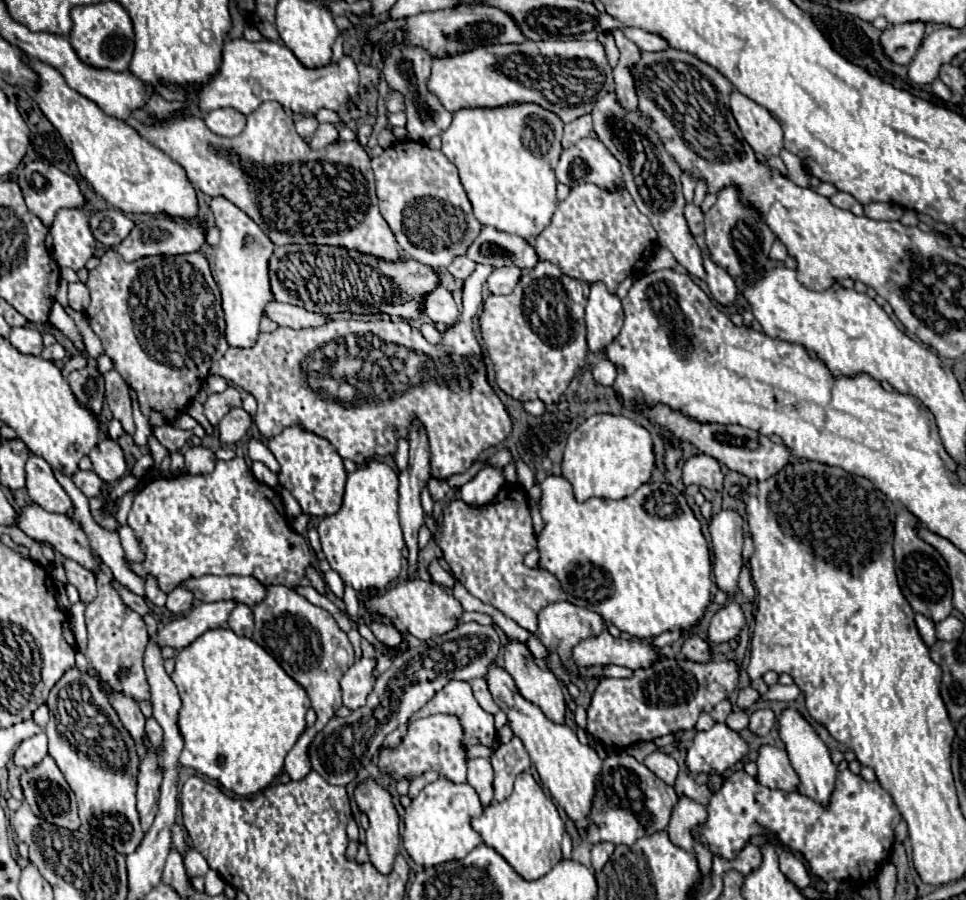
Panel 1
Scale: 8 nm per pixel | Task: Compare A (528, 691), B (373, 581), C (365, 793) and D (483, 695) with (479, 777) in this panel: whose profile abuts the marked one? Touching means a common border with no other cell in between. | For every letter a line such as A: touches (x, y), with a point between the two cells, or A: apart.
A: apart
B: apart
C: apart
D: apart

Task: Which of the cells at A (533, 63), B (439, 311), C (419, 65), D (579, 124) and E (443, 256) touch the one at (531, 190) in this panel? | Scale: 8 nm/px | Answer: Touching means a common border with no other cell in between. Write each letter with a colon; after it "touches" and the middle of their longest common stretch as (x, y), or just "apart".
A: touches (512, 103)
B: apart
C: touches (449, 125)
D: touches (562, 136)
E: touches (462, 185)

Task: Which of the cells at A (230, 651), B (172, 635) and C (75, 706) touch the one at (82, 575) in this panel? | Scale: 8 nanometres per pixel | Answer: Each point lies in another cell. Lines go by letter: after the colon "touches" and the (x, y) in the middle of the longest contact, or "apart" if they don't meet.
A: apart
B: apart
C: apart

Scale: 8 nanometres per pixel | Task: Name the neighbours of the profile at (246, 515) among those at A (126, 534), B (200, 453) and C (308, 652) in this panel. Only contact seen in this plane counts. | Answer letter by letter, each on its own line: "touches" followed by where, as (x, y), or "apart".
A: touches (137, 543)
B: touches (202, 474)
C: touches (281, 585)

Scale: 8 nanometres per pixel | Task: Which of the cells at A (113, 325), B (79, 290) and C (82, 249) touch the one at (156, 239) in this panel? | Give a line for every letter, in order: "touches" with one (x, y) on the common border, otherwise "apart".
A: touches (152, 255)
B: apart
C: apart

